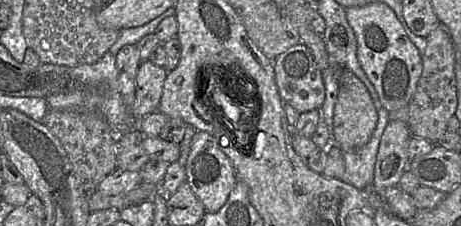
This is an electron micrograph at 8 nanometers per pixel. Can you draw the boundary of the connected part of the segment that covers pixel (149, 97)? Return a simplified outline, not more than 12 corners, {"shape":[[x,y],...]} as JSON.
{"shape":[[141,62],[136,74],[135,119],[157,111],[165,67]]}

